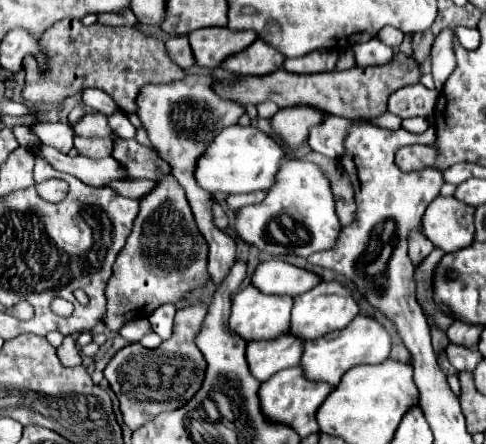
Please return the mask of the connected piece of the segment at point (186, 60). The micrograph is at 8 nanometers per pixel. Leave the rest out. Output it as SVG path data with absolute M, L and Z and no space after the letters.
M171 37L167 43L167 53L171 55L171 59L183 67L183 69L191 69L195 65L195 57L193 57L193 51L189 47L189 41L187 37Z

